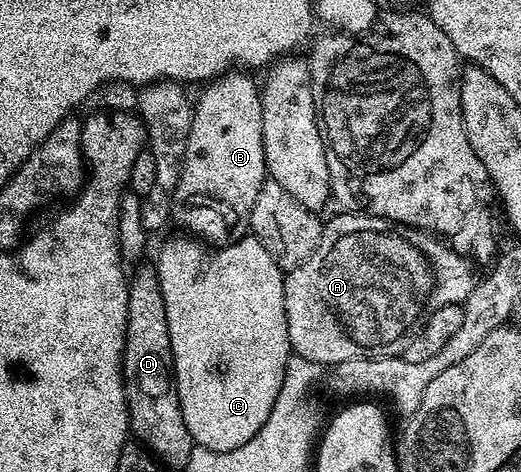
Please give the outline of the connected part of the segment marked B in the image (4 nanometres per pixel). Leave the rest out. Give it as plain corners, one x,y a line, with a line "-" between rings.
246,71
221,73
205,86
206,89
193,102
191,130
188,131
187,146
184,147
182,170
179,183
170,202
173,224
183,225
194,233
199,233
214,247
231,245
247,236
250,228
252,203
260,187
268,180
264,159
264,139
262,138
262,95
259,82
253,81

